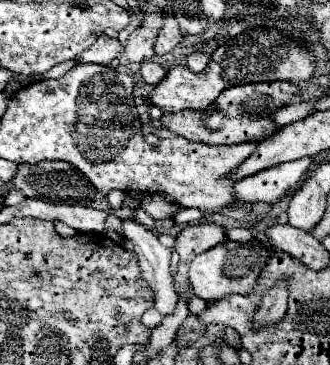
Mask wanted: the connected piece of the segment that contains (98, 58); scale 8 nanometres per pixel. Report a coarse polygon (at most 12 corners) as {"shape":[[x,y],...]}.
{"shape":[[101,35],[77,63],[109,65],[121,53],[119,39]]}

